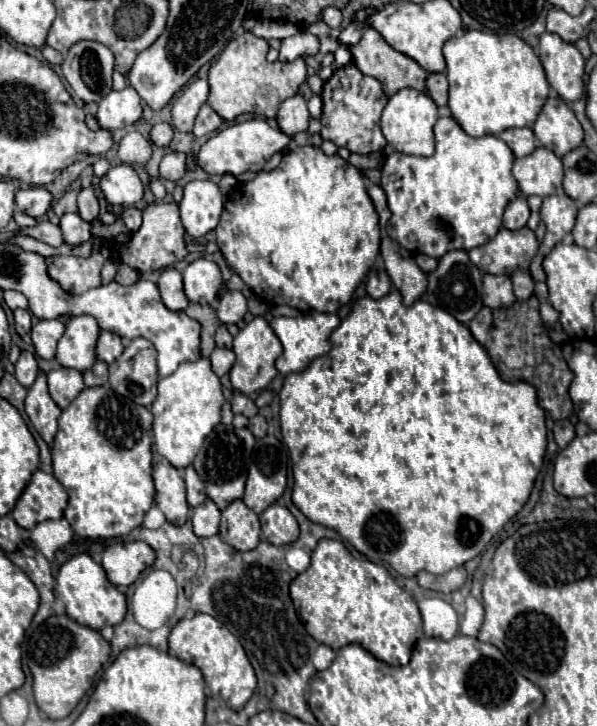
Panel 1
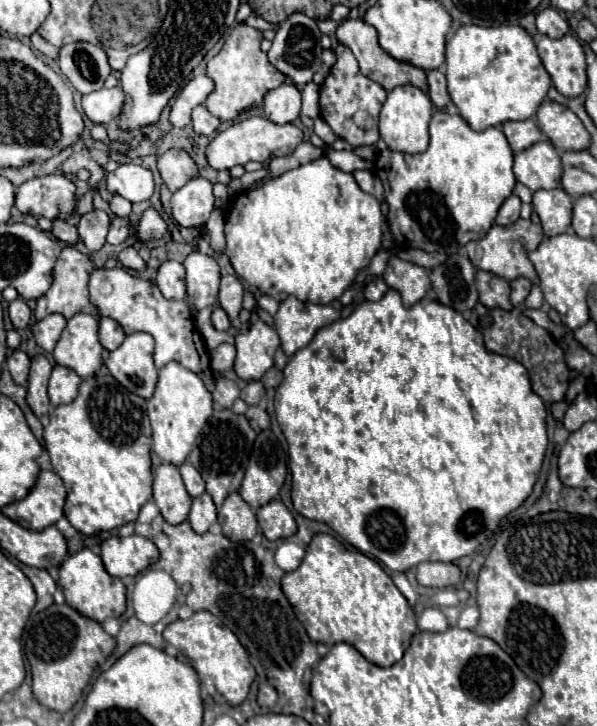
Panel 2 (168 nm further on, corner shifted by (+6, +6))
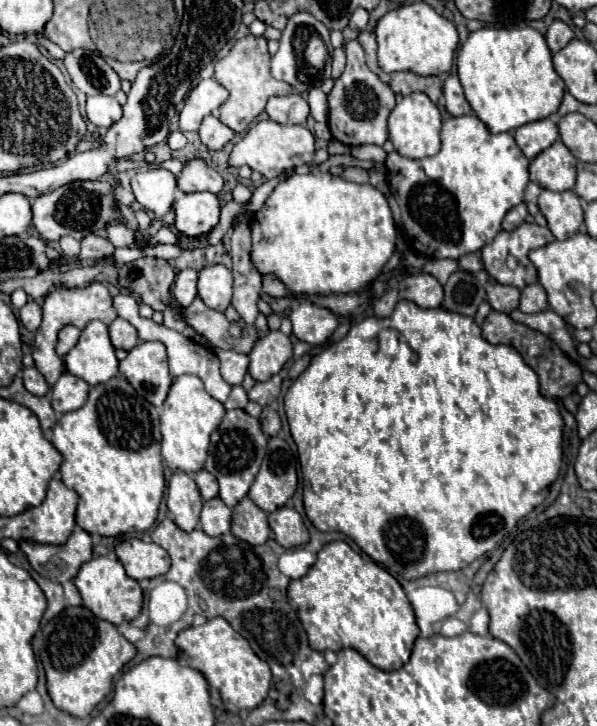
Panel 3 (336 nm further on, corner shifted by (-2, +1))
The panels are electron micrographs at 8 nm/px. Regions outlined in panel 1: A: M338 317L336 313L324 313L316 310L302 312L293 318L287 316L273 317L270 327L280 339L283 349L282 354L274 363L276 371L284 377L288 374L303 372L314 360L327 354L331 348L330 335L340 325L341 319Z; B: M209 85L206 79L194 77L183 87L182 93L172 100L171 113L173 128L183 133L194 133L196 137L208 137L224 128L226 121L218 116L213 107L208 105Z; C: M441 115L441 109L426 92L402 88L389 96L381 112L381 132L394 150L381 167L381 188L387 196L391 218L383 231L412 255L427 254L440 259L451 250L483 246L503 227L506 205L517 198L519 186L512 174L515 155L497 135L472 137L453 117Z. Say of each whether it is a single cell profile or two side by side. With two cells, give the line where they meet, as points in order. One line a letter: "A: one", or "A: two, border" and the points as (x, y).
A: one
B: two, border (206, 103), (199, 108), (195, 115), (192, 132)
C: two, border (441, 115), (432, 126), (434, 151), (430, 155), (420, 156), (394, 151)

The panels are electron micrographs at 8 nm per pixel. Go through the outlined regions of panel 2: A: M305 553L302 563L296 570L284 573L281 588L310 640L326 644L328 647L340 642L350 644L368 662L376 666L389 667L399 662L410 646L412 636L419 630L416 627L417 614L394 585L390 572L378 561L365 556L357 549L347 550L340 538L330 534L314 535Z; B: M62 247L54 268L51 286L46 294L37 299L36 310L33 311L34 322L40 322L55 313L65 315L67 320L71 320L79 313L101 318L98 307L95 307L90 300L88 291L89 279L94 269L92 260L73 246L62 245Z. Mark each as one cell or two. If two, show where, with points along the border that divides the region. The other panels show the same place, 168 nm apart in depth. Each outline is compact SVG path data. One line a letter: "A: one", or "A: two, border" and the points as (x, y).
A: one
B: one

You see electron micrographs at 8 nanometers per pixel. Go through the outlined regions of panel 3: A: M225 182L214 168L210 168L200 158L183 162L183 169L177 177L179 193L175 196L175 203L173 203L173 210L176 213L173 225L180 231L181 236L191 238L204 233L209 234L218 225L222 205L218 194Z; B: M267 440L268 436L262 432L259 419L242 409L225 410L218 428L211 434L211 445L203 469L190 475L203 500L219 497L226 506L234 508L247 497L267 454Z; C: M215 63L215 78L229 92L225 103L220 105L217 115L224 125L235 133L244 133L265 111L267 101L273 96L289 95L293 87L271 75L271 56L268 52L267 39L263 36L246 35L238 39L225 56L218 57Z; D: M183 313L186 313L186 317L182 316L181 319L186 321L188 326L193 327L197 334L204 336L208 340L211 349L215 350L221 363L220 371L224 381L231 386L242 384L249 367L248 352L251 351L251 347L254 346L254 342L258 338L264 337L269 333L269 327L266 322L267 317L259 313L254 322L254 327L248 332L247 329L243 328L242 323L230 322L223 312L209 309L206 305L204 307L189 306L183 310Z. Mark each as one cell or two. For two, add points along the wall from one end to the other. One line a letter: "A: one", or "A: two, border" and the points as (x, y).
A: two, border (179, 193), (181, 191), (207, 190), (217, 195)
B: two, border (203, 468), (215, 479), (219, 496)
C: one
D: two, border (215, 350), (218, 348), (233, 349), (247, 354)

